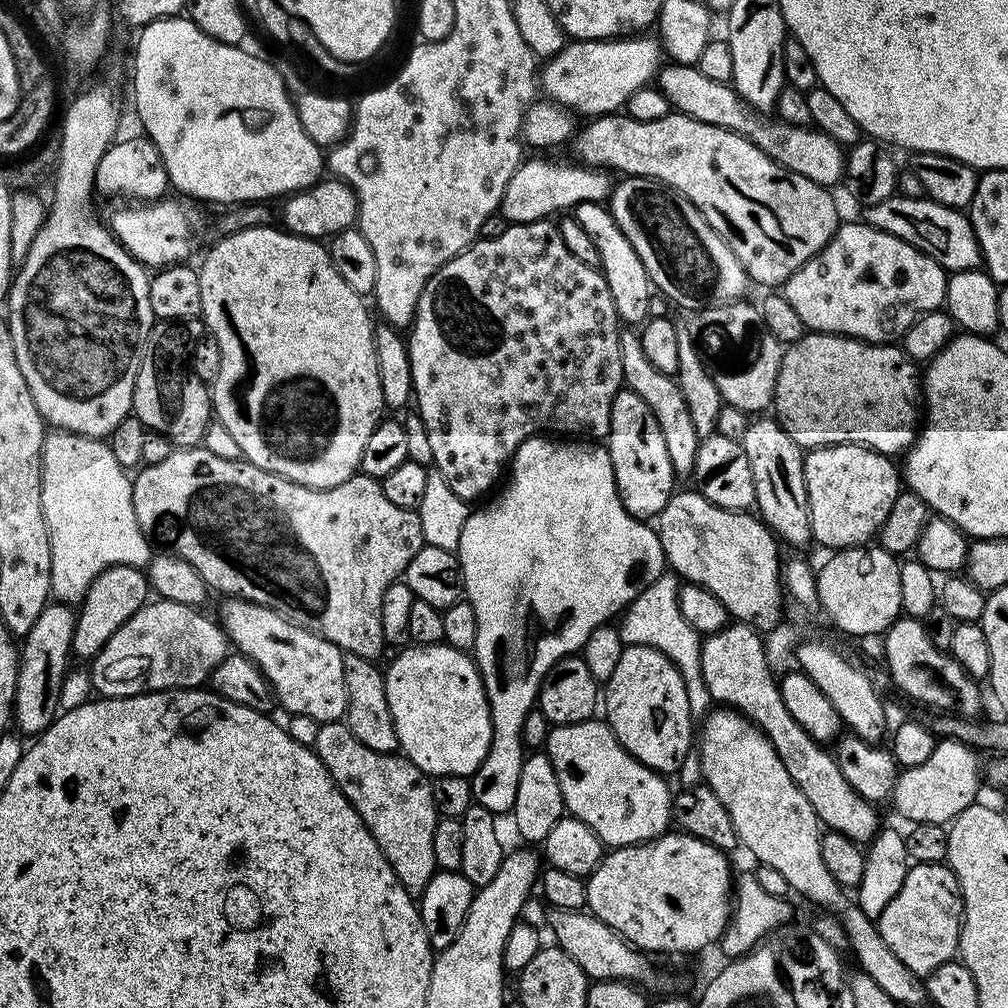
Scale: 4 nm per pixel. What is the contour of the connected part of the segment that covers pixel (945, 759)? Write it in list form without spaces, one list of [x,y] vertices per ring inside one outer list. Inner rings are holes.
[[[947,738],[941,739],[926,762],[920,766],[905,768],[897,775],[896,784],[892,788],[890,797],[891,803],[896,803],[897,810],[912,824],[947,825],[955,820],[958,814],[962,814],[962,810],[977,803],[976,791],[980,788],[980,780],[982,784],[982,764],[976,761],[976,756],[978,756],[977,749],[970,747],[969,744]]]

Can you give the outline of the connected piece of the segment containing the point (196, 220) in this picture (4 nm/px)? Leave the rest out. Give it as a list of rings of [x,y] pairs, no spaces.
[[[161,198],[151,202],[136,202],[120,208],[112,216],[110,231],[120,245],[138,261],[152,270],[173,264],[183,264],[196,244],[196,231],[200,228],[200,212],[187,199]]]

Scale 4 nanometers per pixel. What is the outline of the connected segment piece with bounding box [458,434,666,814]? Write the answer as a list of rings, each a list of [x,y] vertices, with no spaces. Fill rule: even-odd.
[[[544,434],[531,436],[529,440],[523,440],[520,443],[518,450],[512,456],[510,475],[507,480],[503,487],[491,497],[493,500],[489,502],[488,508],[480,508],[477,512],[476,509],[469,511],[468,520],[462,526],[461,542],[458,549],[462,574],[464,575],[466,598],[474,606],[474,614],[478,618],[478,638],[474,649],[474,659],[476,667],[480,669],[480,677],[484,683],[484,693],[488,699],[490,718],[492,719],[492,741],[488,747],[488,753],[480,764],[480,769],[472,773],[470,777],[472,799],[493,814],[511,813],[514,798],[518,798],[518,778],[522,774],[522,766],[526,759],[526,749],[520,737],[522,722],[526,722],[526,714],[530,714],[537,707],[540,683],[543,682],[544,675],[562,657],[579,653],[583,649],[586,638],[590,638],[590,634],[594,634],[594,630],[598,630],[598,626],[619,617],[628,605],[646,590],[648,584],[652,584],[666,572],[662,542],[658,538],[655,527],[649,526],[645,521],[635,520],[622,506],[622,502],[618,498],[618,490],[614,482],[614,466],[610,462],[607,447],[596,442],[569,442],[564,438],[549,438]]]

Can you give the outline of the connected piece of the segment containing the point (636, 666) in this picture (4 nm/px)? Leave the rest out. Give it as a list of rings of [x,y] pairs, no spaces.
[[[625,647],[618,667],[603,689],[602,716],[621,746],[658,773],[679,773],[683,760],[693,751],[694,721],[683,676],[666,654],[654,648]]]

